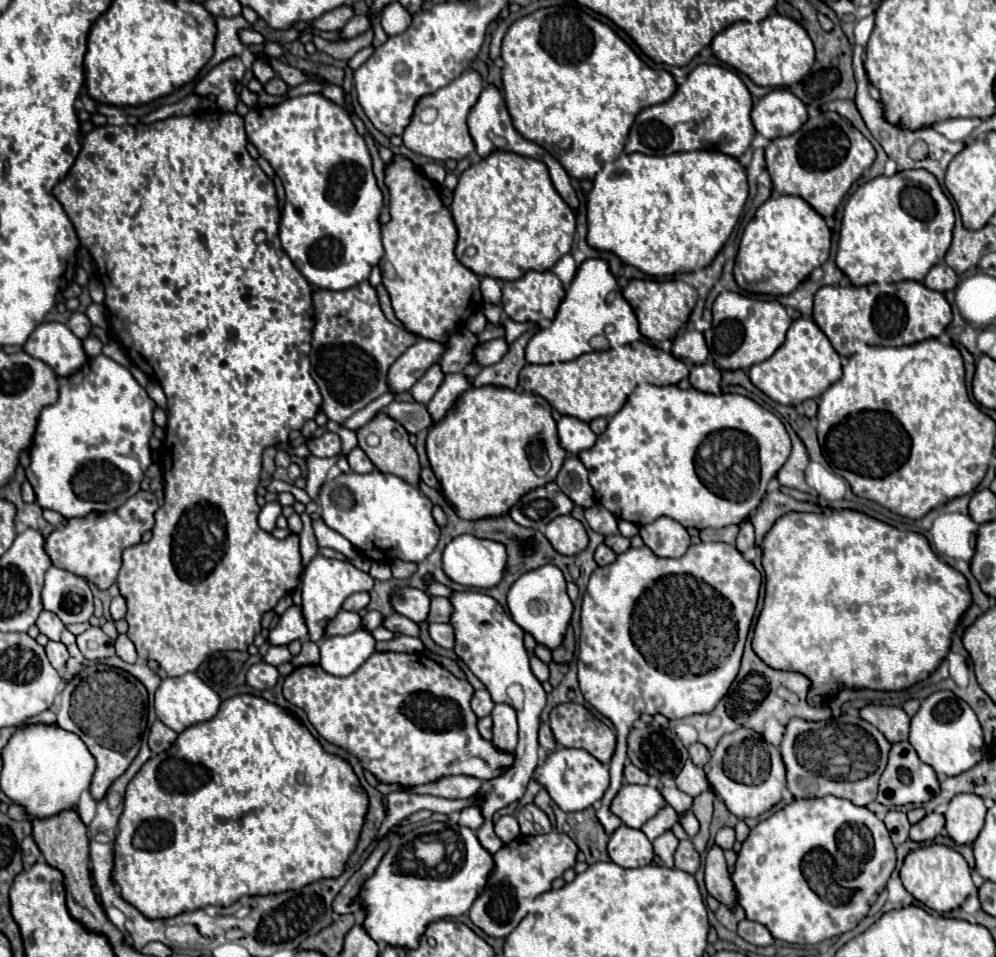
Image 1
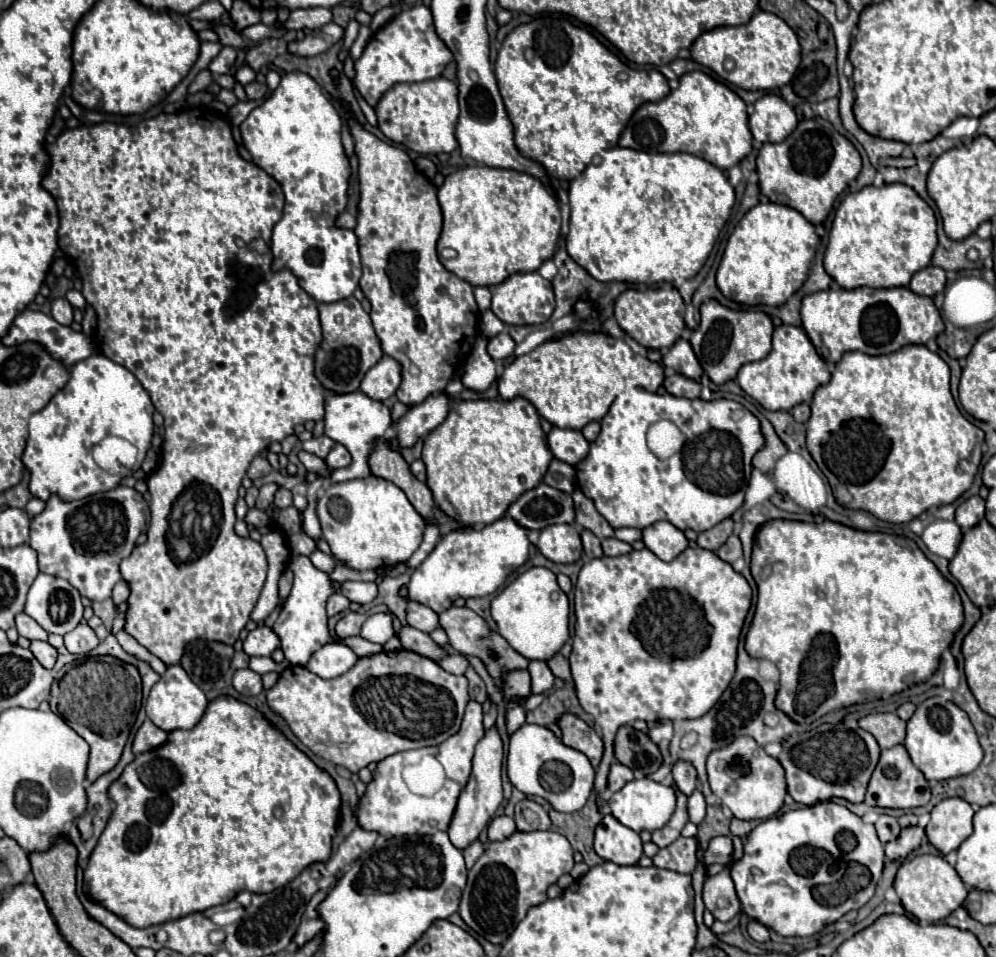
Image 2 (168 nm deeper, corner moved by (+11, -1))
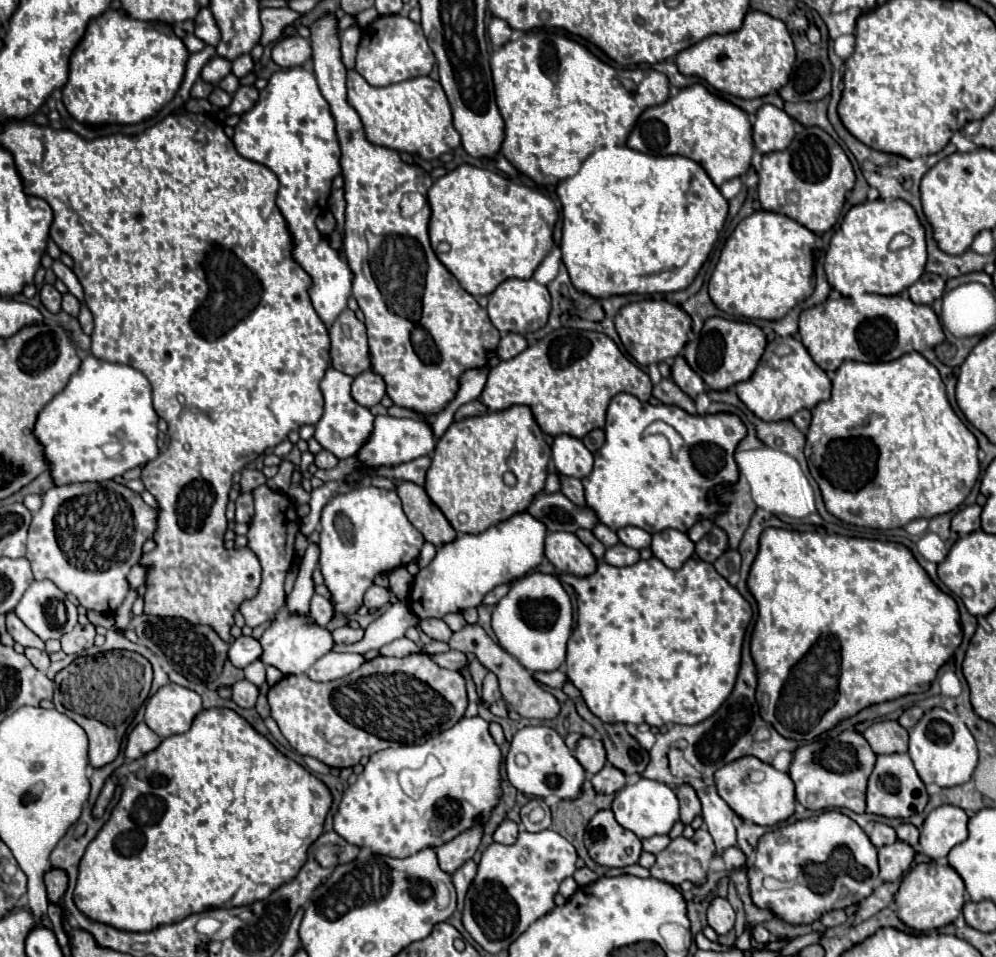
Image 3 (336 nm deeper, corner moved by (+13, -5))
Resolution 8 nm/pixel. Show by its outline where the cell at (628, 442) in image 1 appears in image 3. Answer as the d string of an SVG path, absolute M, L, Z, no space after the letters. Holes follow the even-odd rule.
M619 393L611 399L607 411L607 439L595 453L591 475L583 479L585 501L595 509L599 521L613 531L627 525L641 527L649 533L659 533L663 529L689 531L697 519L713 517L713 511L721 511L715 501L707 499L707 493L719 483L727 485L737 481L739 471L733 453L745 433L743 421L731 413L699 417L683 413L683 409L673 405L649 405L635 395ZM653 421L669 421L691 447L673 459L667 439L657 439L657 435L643 437L645 427ZM693 447L699 447L699 467L693 467L693 457L689 455Z

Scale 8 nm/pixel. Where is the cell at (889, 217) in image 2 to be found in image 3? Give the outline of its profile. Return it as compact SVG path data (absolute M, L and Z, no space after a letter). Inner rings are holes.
M877 199L865 201L849 209L843 223L831 237L831 245L825 256L825 273L829 285L843 297L853 297L857 293L899 295L923 275L925 263L927 263L925 229L919 223L911 205L899 199L895 201ZM897 233L911 235L913 245L899 251L889 251L887 245Z

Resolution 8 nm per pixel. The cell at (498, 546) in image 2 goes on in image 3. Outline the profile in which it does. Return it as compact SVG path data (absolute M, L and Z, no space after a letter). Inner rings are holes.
M527 511L517 513L479 535L459 535L455 541L439 547L435 559L415 575L407 599L409 607L419 619L441 619L447 613L479 607L493 587L527 575L543 561L545 535L547 527Z

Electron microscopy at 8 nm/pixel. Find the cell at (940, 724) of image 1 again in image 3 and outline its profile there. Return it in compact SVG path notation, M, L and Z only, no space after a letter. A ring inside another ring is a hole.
M941 707L927 711L909 731L909 755L919 777L925 783L937 783L939 787L955 787L967 783L977 765L977 745L971 731L959 717Z

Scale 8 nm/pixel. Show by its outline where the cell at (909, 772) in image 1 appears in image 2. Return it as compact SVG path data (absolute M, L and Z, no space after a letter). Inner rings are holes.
M895 745L891 749L881 751L881 759L871 775L865 803L873 807L891 807L891 809L911 809L911 807L921 807L927 805L931 799L931 789L923 773L911 763L909 753L903 745Z

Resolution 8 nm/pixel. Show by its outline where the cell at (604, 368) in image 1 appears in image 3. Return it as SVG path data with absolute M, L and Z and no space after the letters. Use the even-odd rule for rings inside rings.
M557 329L517 357L491 367L479 401L489 411L527 405L543 433L553 437L565 433L583 439L589 431L605 425L609 401L617 393L625 391L639 401L649 401L651 387L649 375L629 361L605 333Z

